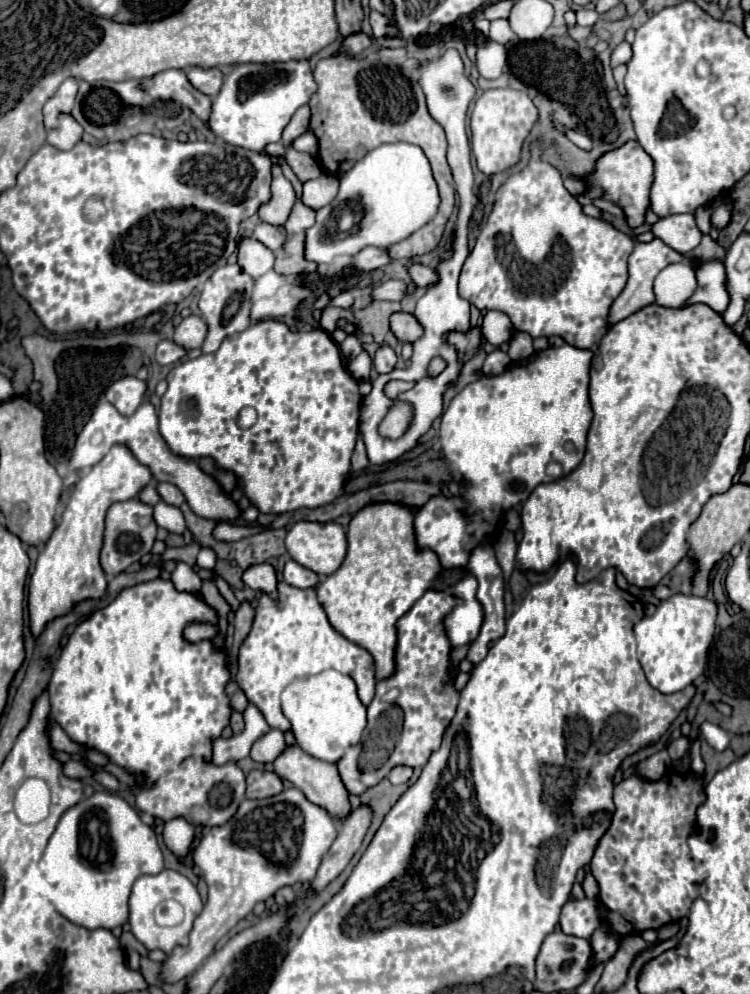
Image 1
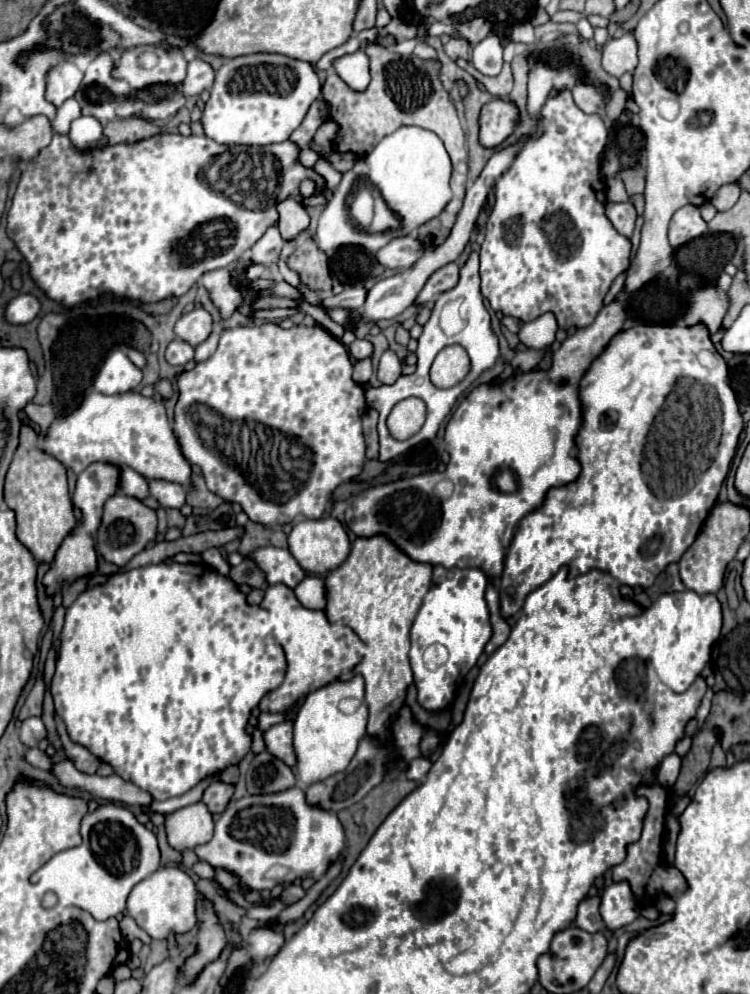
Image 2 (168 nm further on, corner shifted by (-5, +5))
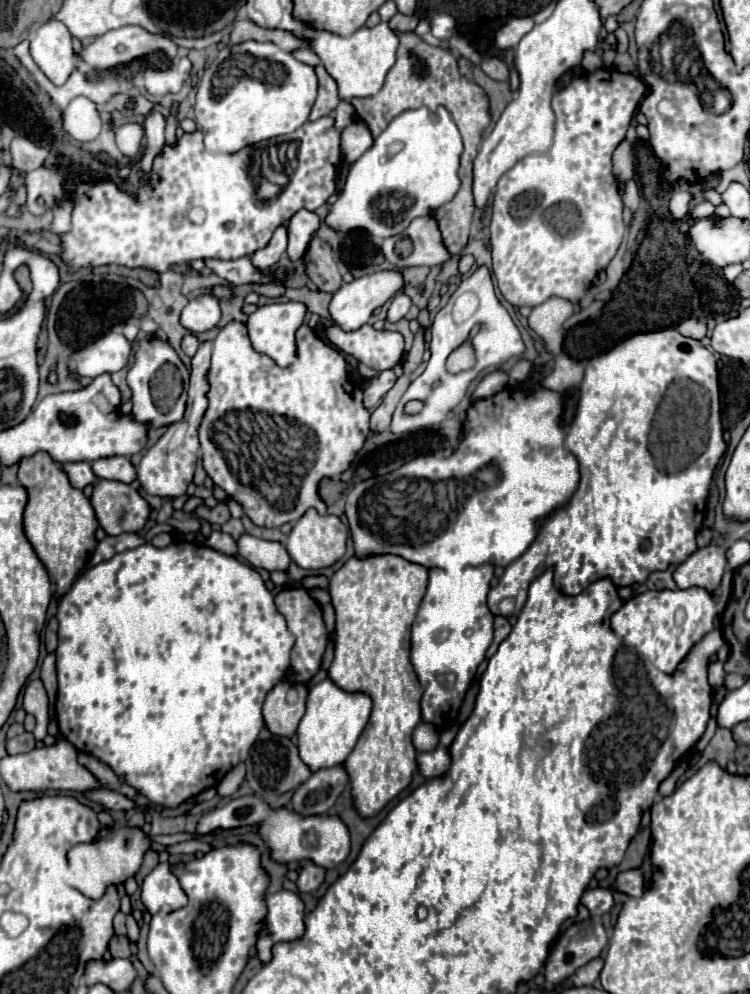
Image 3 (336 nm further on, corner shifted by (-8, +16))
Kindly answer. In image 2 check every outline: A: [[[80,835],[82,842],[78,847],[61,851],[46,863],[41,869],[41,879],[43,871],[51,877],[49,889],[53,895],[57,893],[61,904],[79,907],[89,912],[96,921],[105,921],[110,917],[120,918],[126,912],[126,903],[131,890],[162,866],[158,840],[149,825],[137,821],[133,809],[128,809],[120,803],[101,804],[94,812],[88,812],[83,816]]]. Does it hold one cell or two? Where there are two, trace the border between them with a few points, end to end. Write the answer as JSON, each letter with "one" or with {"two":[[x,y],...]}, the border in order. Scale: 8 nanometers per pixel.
{"A":"one"}

